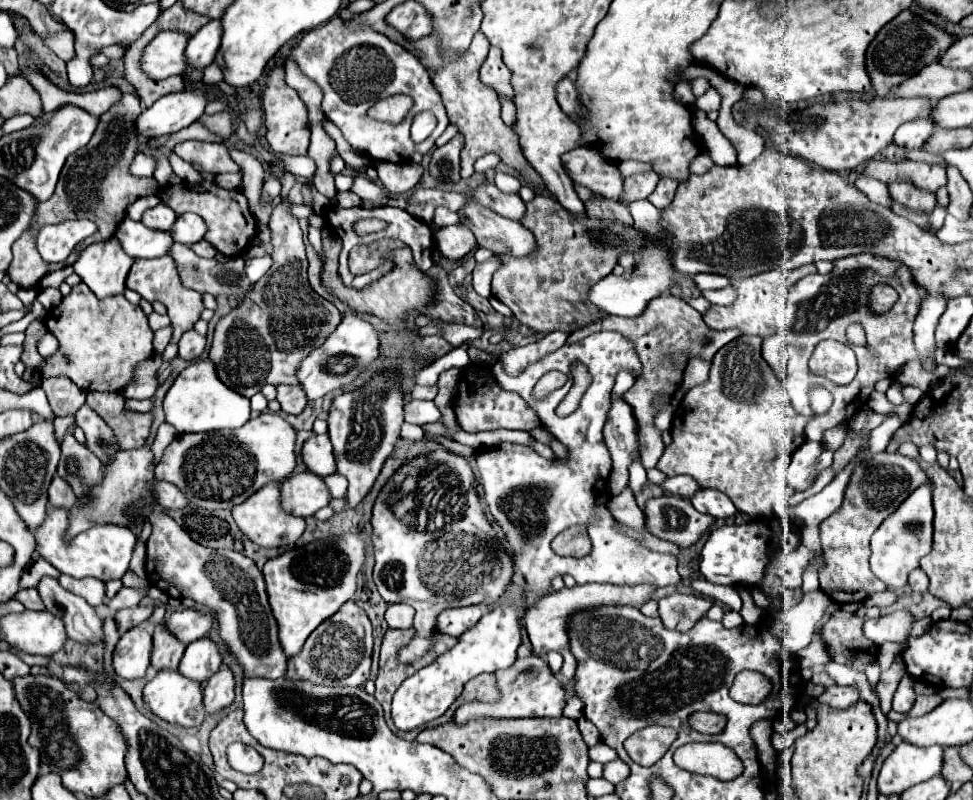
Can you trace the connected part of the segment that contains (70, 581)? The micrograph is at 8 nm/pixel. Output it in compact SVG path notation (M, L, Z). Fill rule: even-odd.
M61 574L61 576L59 576L59 584L61 584L65 590L69 590L69 592L81 596L81 598L85 598L91 606L99 606L99 604L105 602L105 582L99 582L99 580L95 580L95 578L75 580L75 578L71 578L71 576L63 576L63 574Z

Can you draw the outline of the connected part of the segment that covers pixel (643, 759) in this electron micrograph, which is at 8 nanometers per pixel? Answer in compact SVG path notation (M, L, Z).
M649 726L635 734L631 734L625 740L627 754L641 766L655 764L675 742L677 730L667 726Z

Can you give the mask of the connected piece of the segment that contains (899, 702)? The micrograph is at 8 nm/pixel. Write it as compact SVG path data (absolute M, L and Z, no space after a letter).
M909 674L903 676L897 692L895 692L895 698L893 698L893 710L895 712L909 712L913 702L915 702L915 692L913 692L913 680L909 678Z

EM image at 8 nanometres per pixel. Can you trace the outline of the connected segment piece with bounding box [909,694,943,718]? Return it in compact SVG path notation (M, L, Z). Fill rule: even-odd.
M933 694L933 696L917 696L917 702L915 702L913 710L909 712L909 716L913 716L913 718L923 716L923 714L927 714L929 710L937 708L941 702L943 702L943 700L941 700L939 694Z

